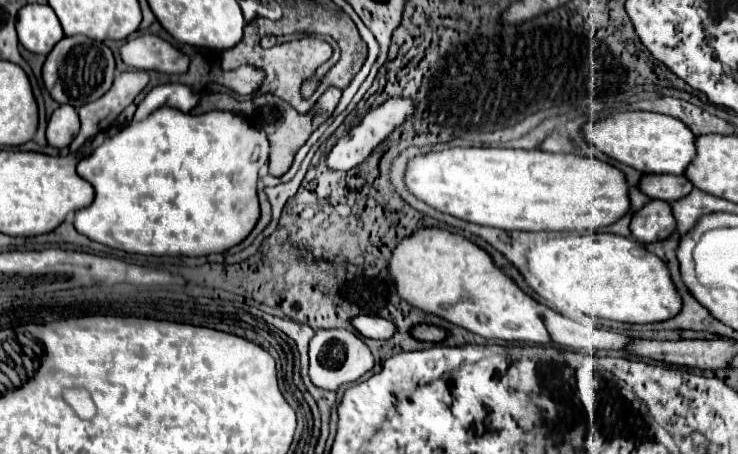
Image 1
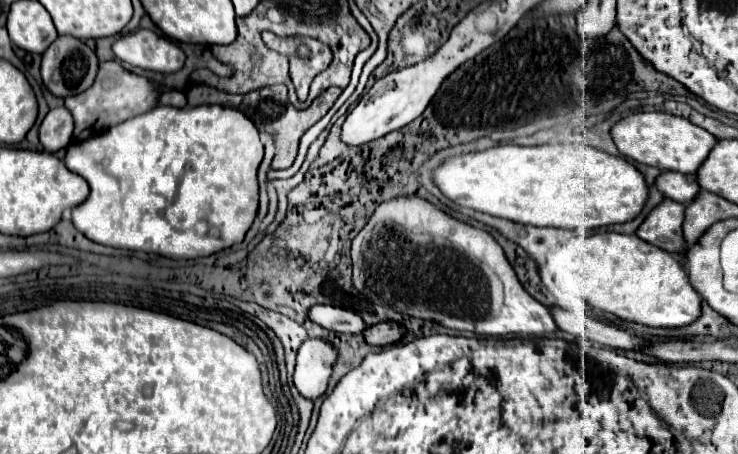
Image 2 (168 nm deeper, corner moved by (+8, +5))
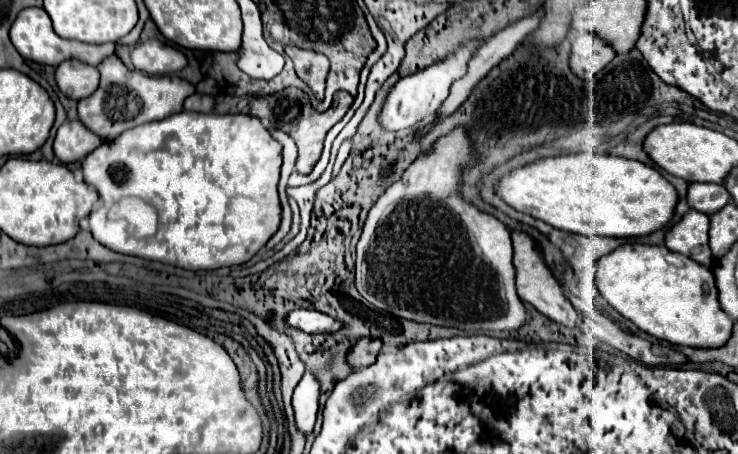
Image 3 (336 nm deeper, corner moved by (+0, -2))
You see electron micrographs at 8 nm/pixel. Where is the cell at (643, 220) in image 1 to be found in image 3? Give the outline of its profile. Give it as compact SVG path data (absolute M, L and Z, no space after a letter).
M688 210L684 218L666 232L664 246L710 268L714 260L708 252L708 216L696 210Z

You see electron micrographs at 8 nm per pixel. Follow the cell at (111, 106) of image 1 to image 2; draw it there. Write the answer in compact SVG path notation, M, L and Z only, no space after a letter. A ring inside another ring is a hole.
M118 61L100 63L94 85L76 97L66 97L66 107L72 113L74 123L76 123L74 141L84 141L84 139L92 137L94 133L102 131L104 125L114 121L118 115L120 115L120 121L126 121L130 117L136 117L136 115L142 115L142 113L154 109L158 105L160 93L162 91L158 87L158 83L126 71ZM104 115L110 115L110 117L104 117ZM100 117L102 117L102 121L100 121Z

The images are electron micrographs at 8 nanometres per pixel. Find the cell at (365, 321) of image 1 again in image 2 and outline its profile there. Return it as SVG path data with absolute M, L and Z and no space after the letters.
M314 305L314 309L308 311L310 321L316 325L322 325L326 329L338 331L338 333L362 333L364 321L348 309L342 307L330 307L330 305Z

